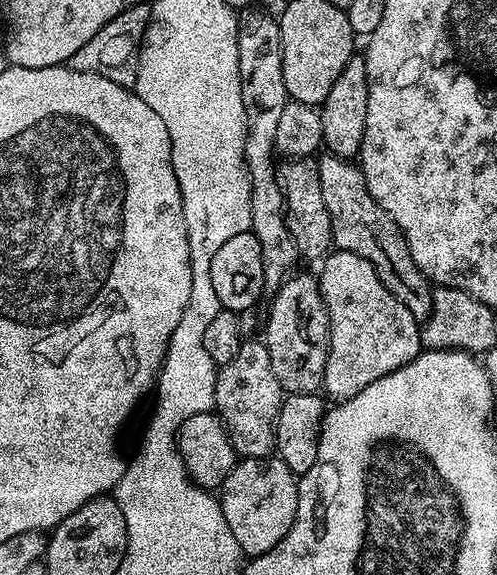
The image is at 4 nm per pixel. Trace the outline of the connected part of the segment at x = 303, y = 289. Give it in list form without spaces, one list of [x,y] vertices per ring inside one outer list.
[[[295,272],[286,278],[279,289],[273,290],[274,302],[266,317],[268,359],[272,363],[272,375],[287,393],[318,393],[322,389],[324,367],[328,363],[330,346],[330,320],[324,307],[324,299],[318,290],[317,276],[312,272]]]

